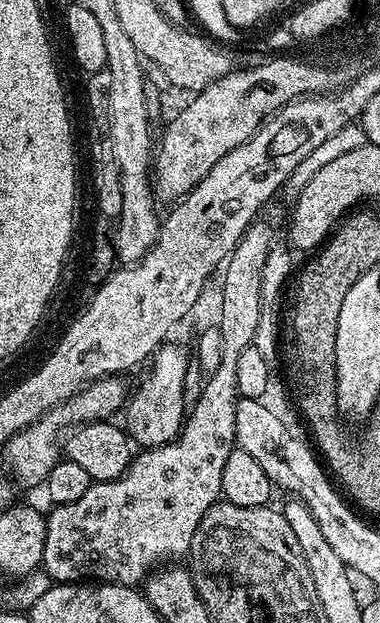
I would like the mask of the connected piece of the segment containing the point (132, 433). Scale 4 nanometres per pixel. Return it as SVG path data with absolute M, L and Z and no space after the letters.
M165 343L155 354L156 365L147 366L148 374L140 381L136 394L131 394L126 405L128 425L126 432L137 446L144 449L156 449L160 445L168 445L180 435L184 428L186 401L184 405L184 369L180 366L180 356L184 349L180 345Z

